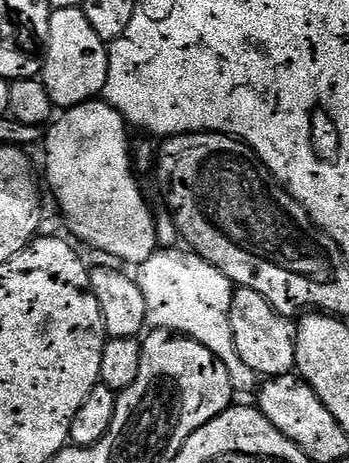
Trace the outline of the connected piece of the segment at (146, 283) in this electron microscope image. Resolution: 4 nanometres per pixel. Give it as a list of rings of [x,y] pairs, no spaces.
[[[188,249],[180,250],[158,250],[149,260],[136,268],[135,278],[139,289],[143,289],[143,301],[147,301],[146,324],[158,331],[175,331],[179,335],[199,341],[199,345],[211,349],[213,356],[223,361],[231,377],[234,392],[256,392],[259,377],[242,361],[233,344],[229,314],[235,284],[225,275],[201,275],[202,268],[197,256]]]

